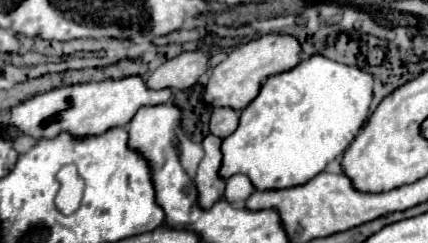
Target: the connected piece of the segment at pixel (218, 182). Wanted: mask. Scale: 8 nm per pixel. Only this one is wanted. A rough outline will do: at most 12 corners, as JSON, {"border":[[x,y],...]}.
{"border":[[203,139],[205,157],[195,183],[201,207],[211,207],[225,191],[219,175],[221,139]]}

